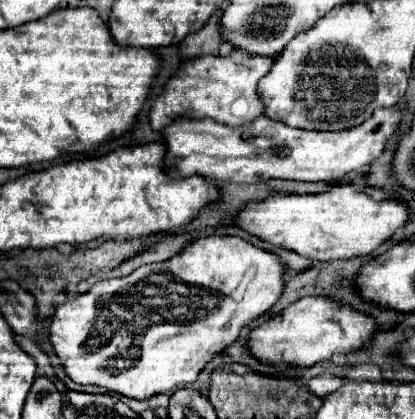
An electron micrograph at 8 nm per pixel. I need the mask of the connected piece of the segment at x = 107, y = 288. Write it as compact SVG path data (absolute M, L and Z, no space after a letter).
M213 235L213 237L197 239L191 245L187 245L181 253L177 253L175 257L171 257L171 259L167 259L163 263L143 265L137 271L133 271L131 275L121 277L121 279L99 281L87 293L83 293L83 295L75 297L75 299L69 299L65 303L59 303L55 307L53 317L51 317L49 341L53 345L53 353L59 355L59 359L61 359L65 375L69 379L73 379L75 383L101 385L101 387L107 387L109 391L115 391L115 393L131 397L131 399L149 399L149 397L153 397L157 393L165 393L169 389L179 389L179 387L187 387L187 385L195 383L197 375L201 373L201 369L217 353L221 353L227 345L231 345L237 339L241 327L245 327L249 321L261 317L267 309L271 309L277 303L277 299L281 297L281 291L283 291L283 285L285 285L283 277L285 277L285 267L281 265L281 259L277 259L277 255L261 251L261 249L253 247L251 243L243 241L241 237L217 237L217 235Z

